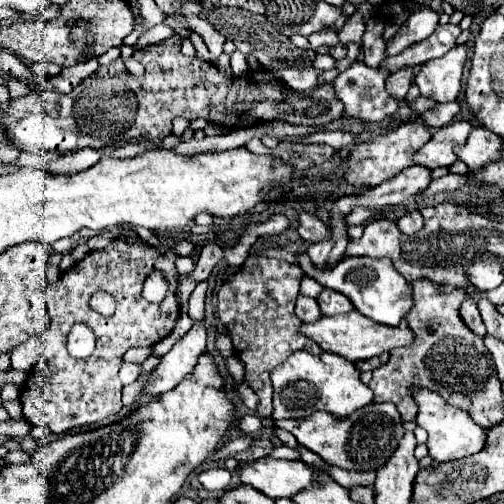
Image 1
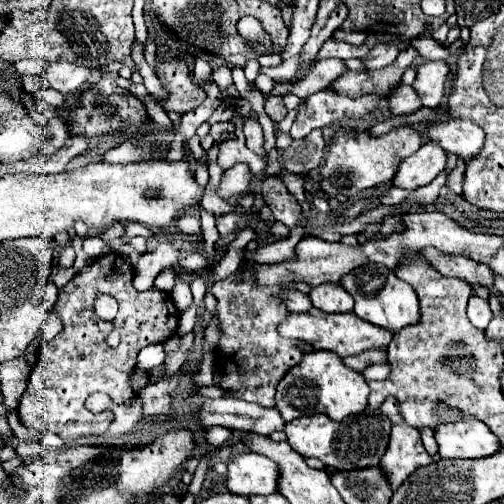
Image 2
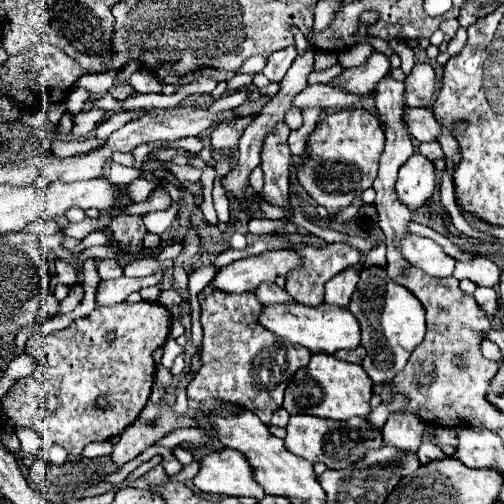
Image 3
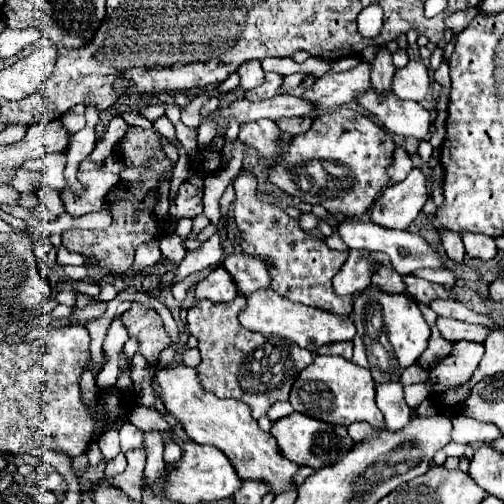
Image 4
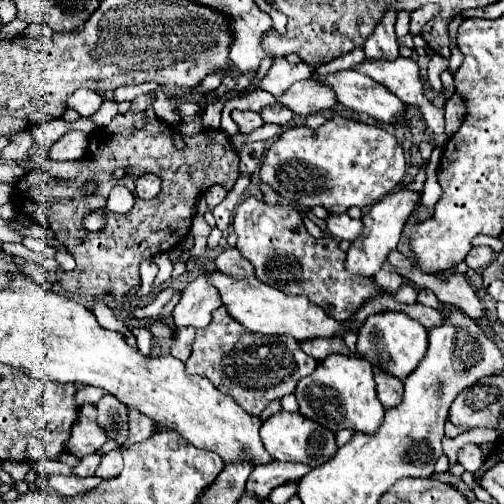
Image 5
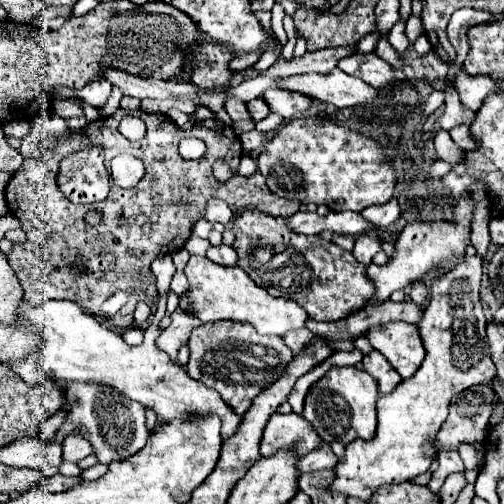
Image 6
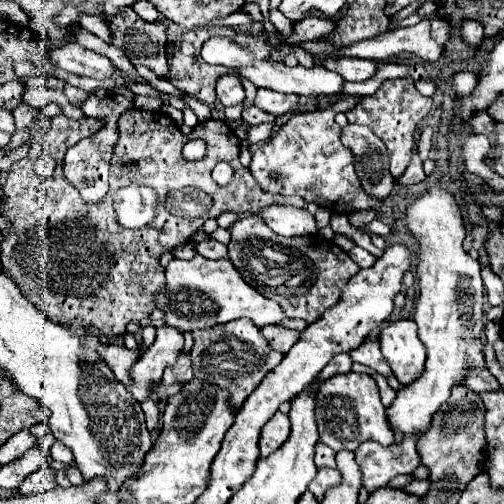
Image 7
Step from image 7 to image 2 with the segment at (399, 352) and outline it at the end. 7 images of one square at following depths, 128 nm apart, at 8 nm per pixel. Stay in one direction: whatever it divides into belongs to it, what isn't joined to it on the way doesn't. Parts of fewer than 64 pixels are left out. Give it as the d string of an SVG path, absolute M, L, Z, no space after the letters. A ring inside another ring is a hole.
M364 264L360 268L354 268L352 272L348 272L348 276L340 278L340 286L344 286L348 294L354 298L356 316L392 332L400 332L400 328L414 324L420 316L418 296L414 288L408 282L400 280L390 268L384 268L380 264ZM376 364L376 366L370 366L368 370L364 370L362 372L362 376L364 376L364 380L384 380L386 376L388 376L388 364Z

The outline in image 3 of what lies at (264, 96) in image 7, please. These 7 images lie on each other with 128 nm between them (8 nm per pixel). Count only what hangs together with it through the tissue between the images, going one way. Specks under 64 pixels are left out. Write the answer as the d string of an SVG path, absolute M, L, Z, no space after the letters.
M374 52L364 64L344 70L332 84L342 86L348 92L364 94L370 92L390 72L390 60L384 52Z

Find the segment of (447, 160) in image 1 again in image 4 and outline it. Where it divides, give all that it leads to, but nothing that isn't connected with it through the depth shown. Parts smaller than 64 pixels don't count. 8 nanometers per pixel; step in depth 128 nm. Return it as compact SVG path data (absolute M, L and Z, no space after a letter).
M412 168L406 180L388 186L380 198L372 204L372 222L380 224L384 228L396 228L396 230L406 230L408 224L418 216L422 206L428 200L428 178L420 168Z

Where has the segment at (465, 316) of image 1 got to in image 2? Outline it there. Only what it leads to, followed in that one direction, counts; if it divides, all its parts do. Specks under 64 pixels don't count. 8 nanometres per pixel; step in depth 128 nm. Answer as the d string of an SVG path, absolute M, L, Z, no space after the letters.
M470 296L470 300L468 300L468 318L476 328L484 330L492 320L492 312L490 312L488 302L478 298L478 296Z

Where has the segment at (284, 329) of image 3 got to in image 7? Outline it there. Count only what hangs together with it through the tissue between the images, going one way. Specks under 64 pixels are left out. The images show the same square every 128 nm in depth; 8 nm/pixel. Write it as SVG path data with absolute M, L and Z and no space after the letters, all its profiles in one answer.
M196 254L192 260L174 258L168 264L166 290L164 296L160 296L158 308L164 310L166 324L182 332L212 328L238 318L250 318L258 328L264 328L270 324L280 324L286 318L280 304L268 300L256 288L246 284L228 258L208 260L200 254Z

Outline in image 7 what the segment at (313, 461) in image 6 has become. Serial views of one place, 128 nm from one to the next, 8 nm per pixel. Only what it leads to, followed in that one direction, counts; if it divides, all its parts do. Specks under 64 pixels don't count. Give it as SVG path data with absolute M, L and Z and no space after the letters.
M322 442L316 444L316 456L314 456L316 468L336 468L334 456L336 456L336 452L334 452L332 448L328 448L328 446L322 444Z

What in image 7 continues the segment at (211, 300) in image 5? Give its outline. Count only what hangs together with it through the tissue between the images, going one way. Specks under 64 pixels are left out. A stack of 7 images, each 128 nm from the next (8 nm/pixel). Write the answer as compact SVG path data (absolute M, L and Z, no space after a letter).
M162 326L156 332L156 340L144 352L144 356L132 368L132 378L136 380L136 388L128 388L128 392L138 400L148 398L148 384L158 384L164 368L172 366L180 356L180 348L184 348L184 332Z

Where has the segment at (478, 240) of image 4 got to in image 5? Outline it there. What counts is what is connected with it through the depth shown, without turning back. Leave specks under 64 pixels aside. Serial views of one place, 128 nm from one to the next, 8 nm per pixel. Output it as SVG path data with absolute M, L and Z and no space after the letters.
M476 246L466 256L466 264L470 264L470 268L488 266L492 260L494 260L494 250L490 246Z

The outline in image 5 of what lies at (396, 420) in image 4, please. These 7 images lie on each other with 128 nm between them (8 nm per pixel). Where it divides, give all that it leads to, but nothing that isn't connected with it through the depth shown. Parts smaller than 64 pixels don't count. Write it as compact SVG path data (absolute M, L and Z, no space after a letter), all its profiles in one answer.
M374 368L374 380L376 380L376 390L378 390L378 400L382 402L384 410L390 410L394 406L400 404L404 388L402 382L396 380L396 376L388 376L384 372L380 372L378 368Z

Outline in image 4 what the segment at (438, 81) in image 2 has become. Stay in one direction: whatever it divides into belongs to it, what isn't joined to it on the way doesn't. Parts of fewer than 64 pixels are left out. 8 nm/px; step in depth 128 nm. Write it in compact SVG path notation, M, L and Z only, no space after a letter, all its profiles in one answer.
M410 60L404 68L396 70L392 88L394 94L402 100L424 102L430 92L430 72L422 62Z

